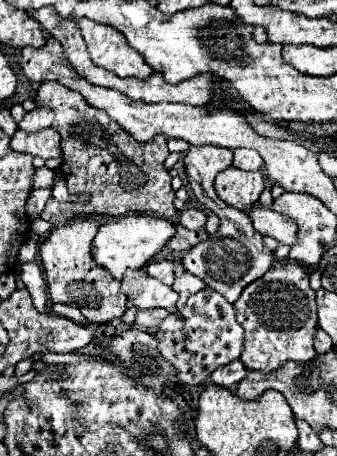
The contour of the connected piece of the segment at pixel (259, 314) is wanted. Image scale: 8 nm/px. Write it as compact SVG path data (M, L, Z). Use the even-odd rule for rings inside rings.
M277 260L267 274L251 282L235 302L239 324L245 328L245 350L241 362L249 370L271 374L285 362L307 362L317 356L313 336L317 330L315 292L309 286L307 270L297 262Z

